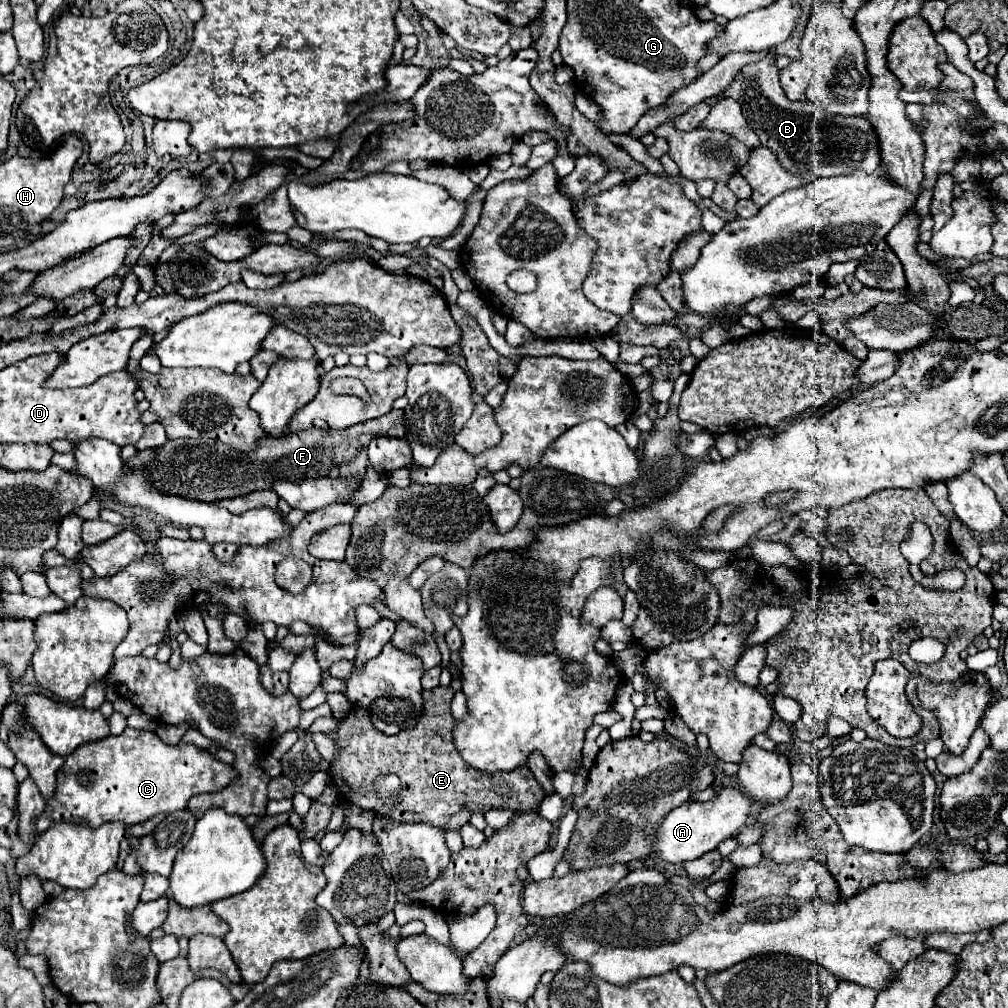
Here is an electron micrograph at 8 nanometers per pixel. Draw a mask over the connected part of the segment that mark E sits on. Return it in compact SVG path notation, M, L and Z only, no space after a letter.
M438 686L430 692L424 690L422 718L410 730L402 730L394 736L380 734L370 724L366 710L354 706L348 716L340 720L338 732L326 734L336 744L336 754L330 764L328 776L342 800L362 810L384 810L380 800L374 796L372 782L378 774L396 774L402 782L402 802L398 806L398 810L402 812L388 814L396 822L426 822L444 832L458 832L470 822L472 812L484 814L490 808L508 808L524 814L538 812L538 806L546 794L528 768L486 776L462 760L452 744L452 698L454 690L446 686Z

